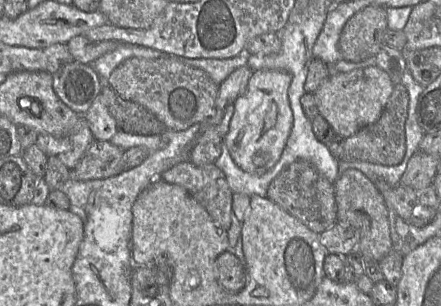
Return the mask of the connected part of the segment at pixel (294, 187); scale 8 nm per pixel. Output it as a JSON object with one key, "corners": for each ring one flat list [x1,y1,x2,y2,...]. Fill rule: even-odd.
{"corners":[[297,160,286,166,270,183,267,197,317,234,326,231,337,222,334,182,330,182,313,164,306,160]]}

